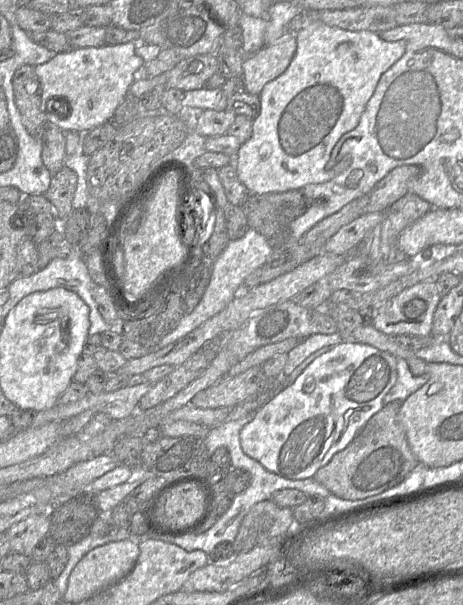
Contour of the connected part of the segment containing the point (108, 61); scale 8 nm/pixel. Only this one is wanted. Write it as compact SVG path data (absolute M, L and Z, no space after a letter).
M136 43L69 48L56 53L48 62L35 66L41 87L41 111L55 111L54 103L50 101L54 97L64 97L69 102L70 112L63 119L46 113L47 120L64 132L83 133L112 122L115 110L128 95L145 64L135 52Z

